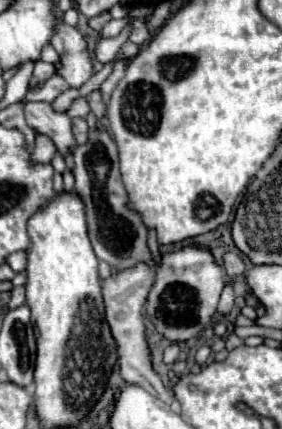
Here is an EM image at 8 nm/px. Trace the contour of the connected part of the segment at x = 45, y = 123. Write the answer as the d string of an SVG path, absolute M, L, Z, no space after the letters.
M28 102L24 108L26 114L26 124L52 138L52 142L56 144L56 150L66 156L68 152L76 150L76 140L72 134L72 118L64 112L56 112L50 104L46 102Z

